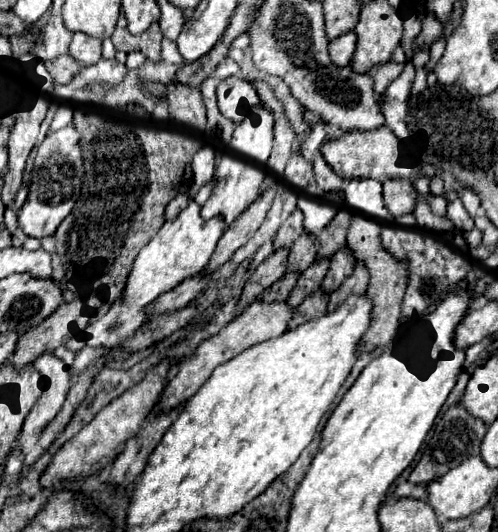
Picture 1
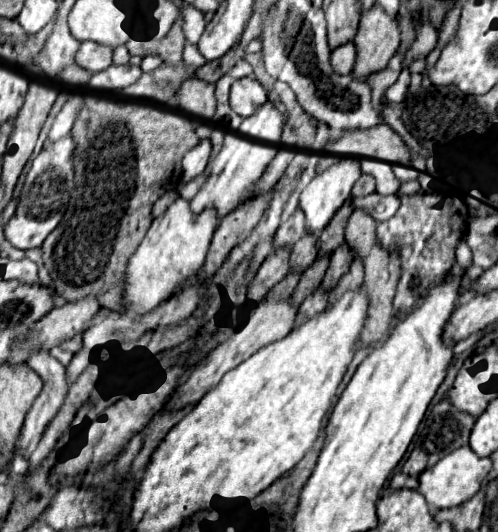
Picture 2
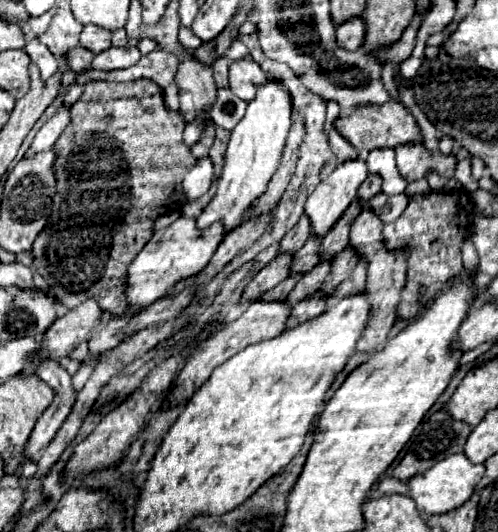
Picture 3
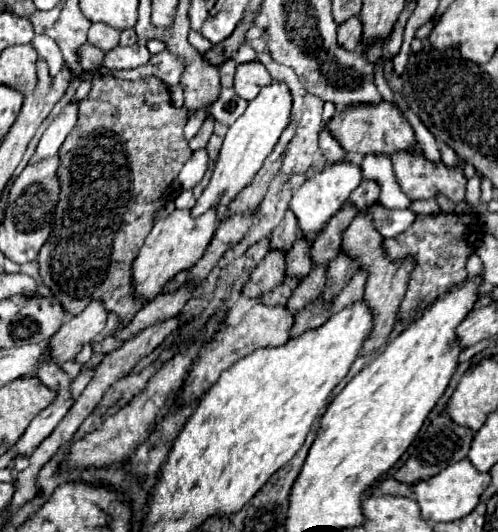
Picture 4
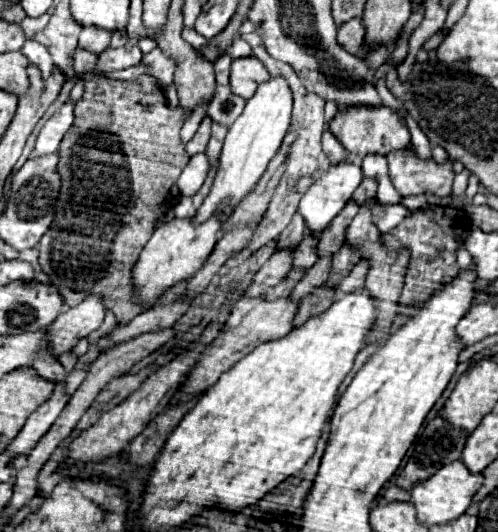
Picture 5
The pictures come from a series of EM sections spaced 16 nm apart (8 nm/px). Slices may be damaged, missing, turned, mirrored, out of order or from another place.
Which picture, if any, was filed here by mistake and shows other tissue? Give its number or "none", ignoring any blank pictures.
none

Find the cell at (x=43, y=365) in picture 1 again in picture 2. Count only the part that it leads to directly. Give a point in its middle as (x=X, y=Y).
(x=56, y=386)

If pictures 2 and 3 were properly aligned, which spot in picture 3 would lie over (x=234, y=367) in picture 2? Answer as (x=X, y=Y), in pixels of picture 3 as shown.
(x=222, y=363)

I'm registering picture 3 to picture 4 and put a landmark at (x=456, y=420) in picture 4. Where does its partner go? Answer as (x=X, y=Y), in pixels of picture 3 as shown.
(x=454, y=417)

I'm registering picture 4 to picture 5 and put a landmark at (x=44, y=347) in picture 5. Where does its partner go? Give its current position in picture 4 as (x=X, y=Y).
(x=48, y=356)

